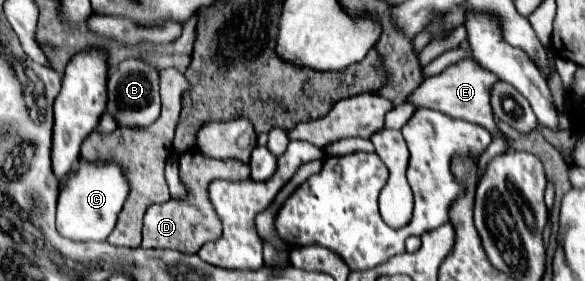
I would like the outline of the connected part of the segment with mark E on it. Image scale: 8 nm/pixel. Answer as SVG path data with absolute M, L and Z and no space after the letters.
M463 58L461 62L445 68L441 74L425 78L421 82L421 86L413 94L409 94L407 102L417 108L439 110L451 118L461 118L461 120L479 124L487 129L492 136L495 136L499 134L499 130L493 118L491 104L489 104L489 92L491 92L491 86L495 80L497 80L497 76L483 70L473 58Z

